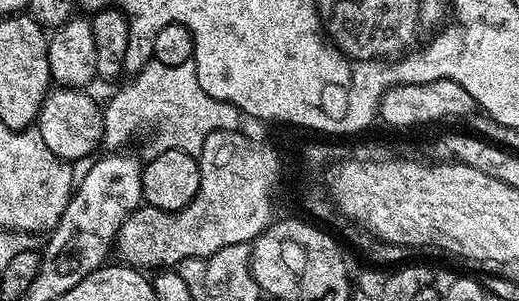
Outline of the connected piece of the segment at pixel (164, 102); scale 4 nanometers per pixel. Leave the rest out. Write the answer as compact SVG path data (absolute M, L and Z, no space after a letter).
M152 58L131 80L103 107L102 145L105 149L121 149L134 134L154 126L162 135L165 147L180 149L182 153L197 157L208 134L234 130L230 124L231 104L204 93L193 60L170 67Z

